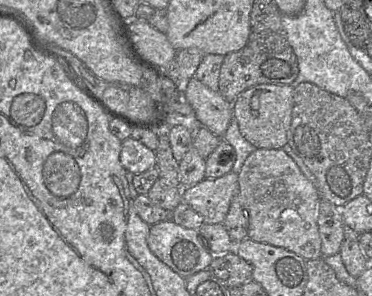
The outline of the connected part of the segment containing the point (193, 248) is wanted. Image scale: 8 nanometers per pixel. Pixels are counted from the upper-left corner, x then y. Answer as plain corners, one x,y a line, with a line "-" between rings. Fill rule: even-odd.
170,218
150,226
147,245
160,261
184,279
199,271
208,269
214,257
198,234
198,229
185,228
176,224

